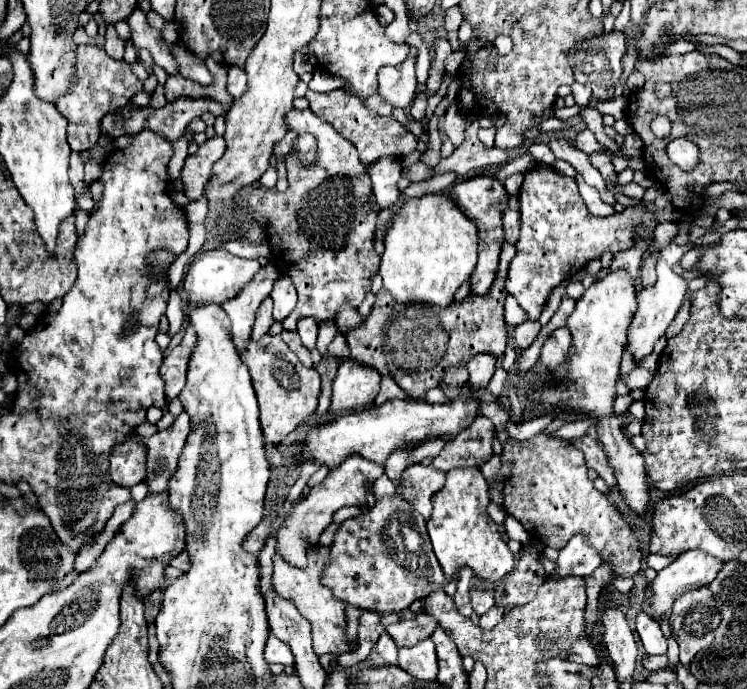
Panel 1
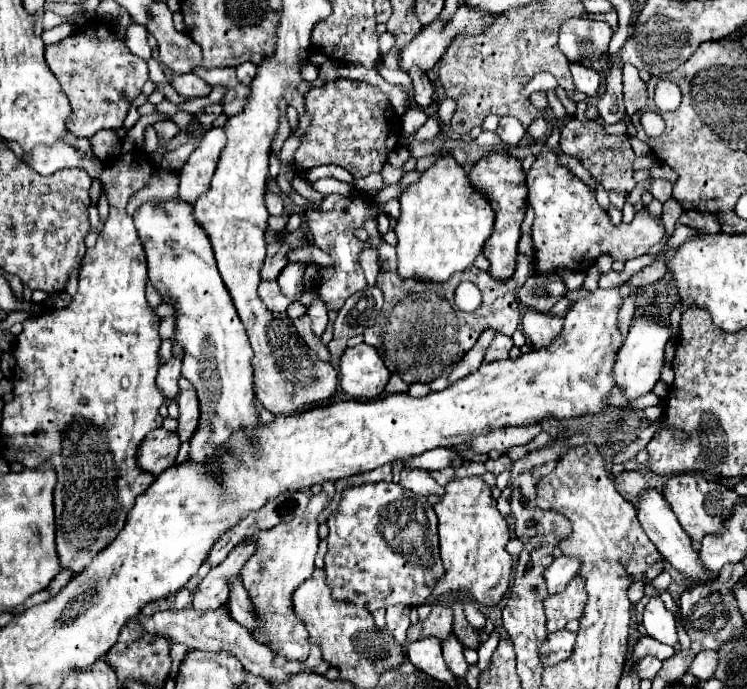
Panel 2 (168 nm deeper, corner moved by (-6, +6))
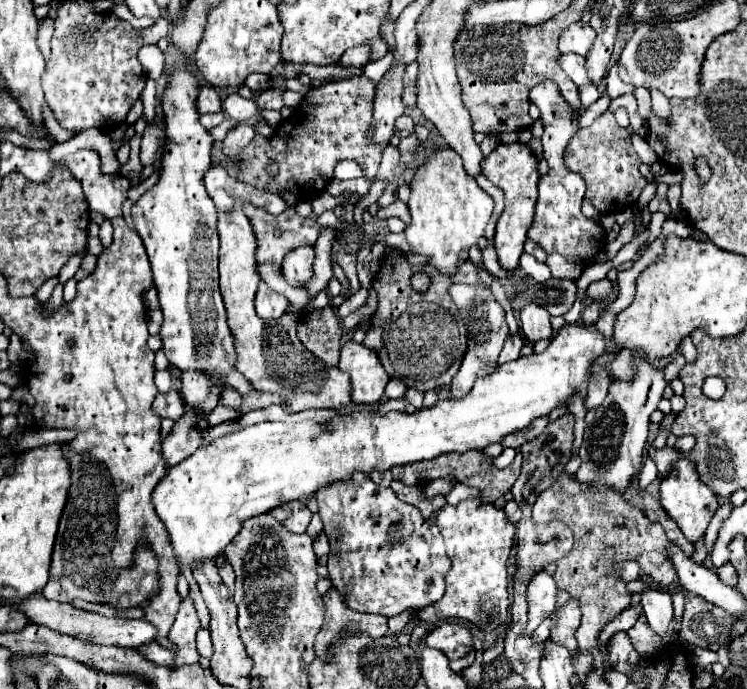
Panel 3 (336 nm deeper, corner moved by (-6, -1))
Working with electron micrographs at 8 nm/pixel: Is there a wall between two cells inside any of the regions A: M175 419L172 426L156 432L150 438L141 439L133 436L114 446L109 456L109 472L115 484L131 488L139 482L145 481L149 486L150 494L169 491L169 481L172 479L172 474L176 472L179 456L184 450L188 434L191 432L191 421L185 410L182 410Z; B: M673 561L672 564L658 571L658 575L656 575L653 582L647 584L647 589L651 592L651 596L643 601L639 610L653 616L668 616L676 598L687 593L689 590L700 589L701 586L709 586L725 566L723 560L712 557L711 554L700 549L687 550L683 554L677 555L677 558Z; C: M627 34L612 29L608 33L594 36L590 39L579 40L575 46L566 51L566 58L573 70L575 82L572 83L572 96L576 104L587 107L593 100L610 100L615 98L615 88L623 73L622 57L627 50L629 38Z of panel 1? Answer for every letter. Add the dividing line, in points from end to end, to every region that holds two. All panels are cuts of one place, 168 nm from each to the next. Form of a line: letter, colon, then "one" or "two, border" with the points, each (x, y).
A: two, border (141, 439), (146, 448), (145, 481)
B: one
C: two, border (575, 82), (589, 84), (594, 99)

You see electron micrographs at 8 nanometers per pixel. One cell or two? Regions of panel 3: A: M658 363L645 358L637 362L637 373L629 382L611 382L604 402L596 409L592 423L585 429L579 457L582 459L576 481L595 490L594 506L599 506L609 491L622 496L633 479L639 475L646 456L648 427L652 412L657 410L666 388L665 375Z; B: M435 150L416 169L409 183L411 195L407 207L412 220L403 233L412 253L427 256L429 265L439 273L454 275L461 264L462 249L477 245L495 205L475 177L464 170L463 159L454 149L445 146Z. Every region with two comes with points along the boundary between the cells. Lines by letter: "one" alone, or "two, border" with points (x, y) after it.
A: one
B: one

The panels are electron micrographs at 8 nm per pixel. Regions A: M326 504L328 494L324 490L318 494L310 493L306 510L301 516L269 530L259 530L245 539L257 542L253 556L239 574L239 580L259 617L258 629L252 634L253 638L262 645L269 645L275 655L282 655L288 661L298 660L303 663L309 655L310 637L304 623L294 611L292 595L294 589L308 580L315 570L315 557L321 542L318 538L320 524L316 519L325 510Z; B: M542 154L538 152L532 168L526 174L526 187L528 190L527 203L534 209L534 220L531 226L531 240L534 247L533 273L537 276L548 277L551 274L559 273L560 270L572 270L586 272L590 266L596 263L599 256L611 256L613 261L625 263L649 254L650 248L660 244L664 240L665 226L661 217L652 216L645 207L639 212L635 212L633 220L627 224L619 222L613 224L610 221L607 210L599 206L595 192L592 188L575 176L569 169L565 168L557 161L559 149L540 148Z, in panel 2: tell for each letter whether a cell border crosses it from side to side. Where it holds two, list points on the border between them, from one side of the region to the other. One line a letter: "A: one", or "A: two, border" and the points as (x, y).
A: one
B: one

